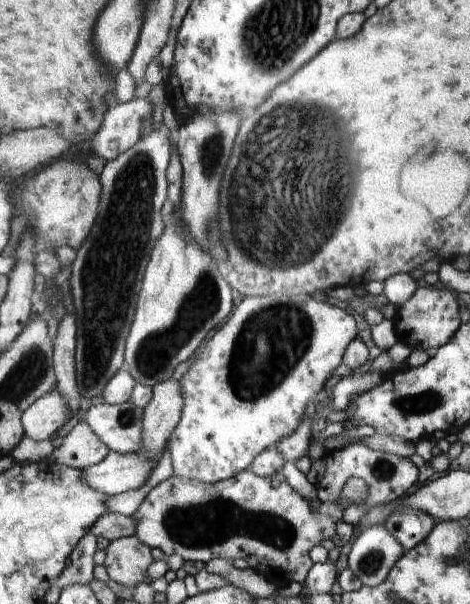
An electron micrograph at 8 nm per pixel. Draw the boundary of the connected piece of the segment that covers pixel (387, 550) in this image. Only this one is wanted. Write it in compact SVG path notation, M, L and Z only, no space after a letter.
M384 525L363 529L353 542L348 568L368 588L384 584L395 562L404 555Z

